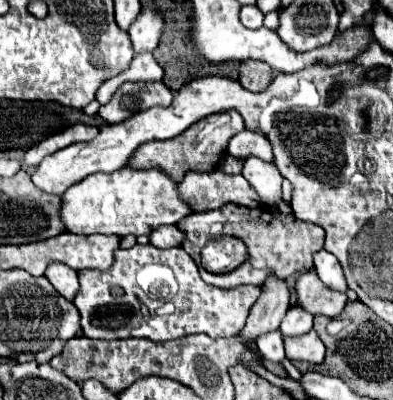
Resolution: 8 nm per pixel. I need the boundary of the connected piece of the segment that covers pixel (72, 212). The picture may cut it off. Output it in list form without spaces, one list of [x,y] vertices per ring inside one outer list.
[[[123,167],[113,173],[95,173],[71,185],[61,195],[59,217],[69,233],[75,235],[149,235],[161,225],[177,223],[189,215],[191,209],[179,199],[177,183],[157,169],[131,169]]]

